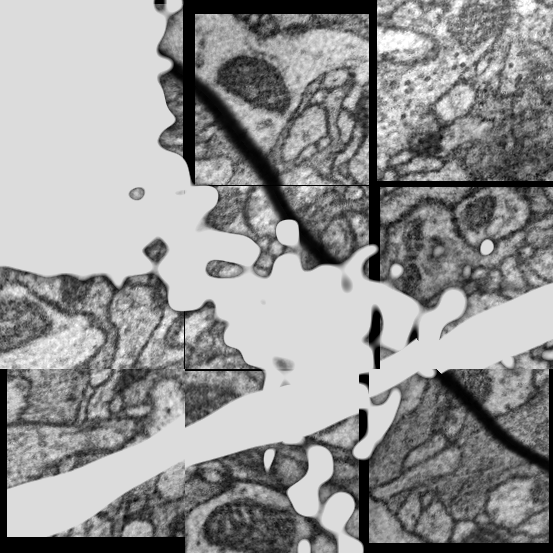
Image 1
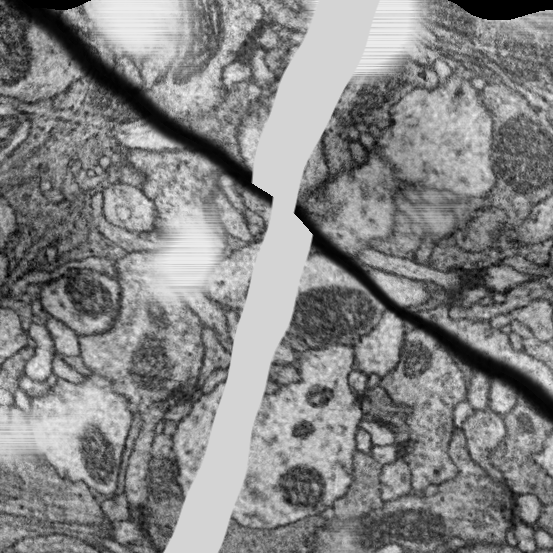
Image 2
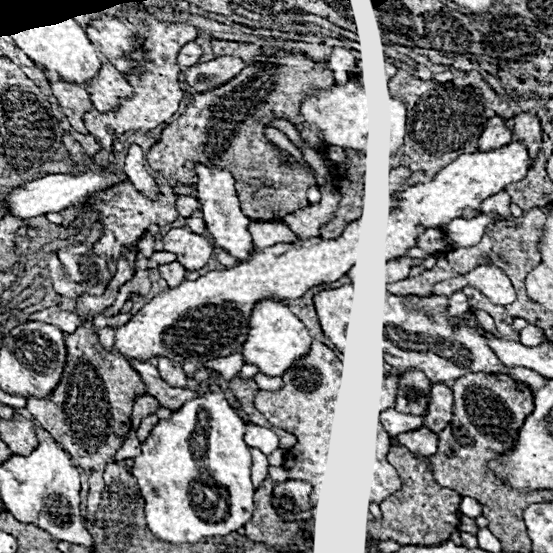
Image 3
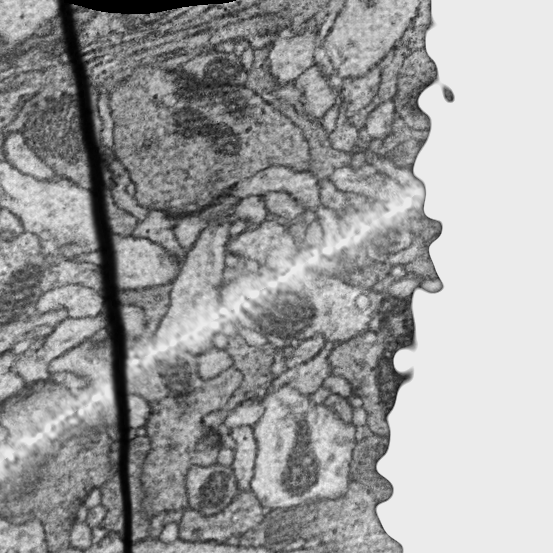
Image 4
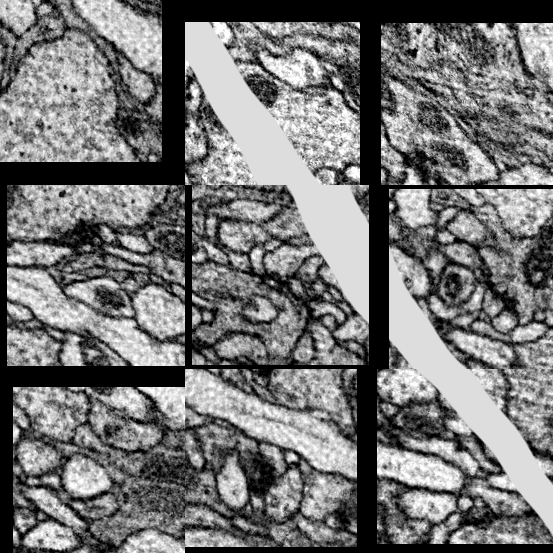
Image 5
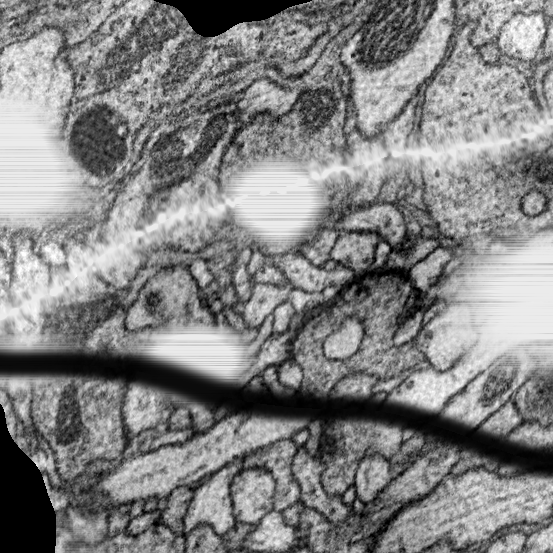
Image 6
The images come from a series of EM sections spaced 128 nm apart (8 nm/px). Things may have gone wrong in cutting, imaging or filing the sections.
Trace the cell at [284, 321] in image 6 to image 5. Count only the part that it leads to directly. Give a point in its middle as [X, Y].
[306, 274]

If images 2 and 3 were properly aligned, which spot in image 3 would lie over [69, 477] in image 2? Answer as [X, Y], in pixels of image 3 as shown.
[29, 522]

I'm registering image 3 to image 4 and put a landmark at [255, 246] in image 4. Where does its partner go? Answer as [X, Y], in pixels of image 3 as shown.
[196, 258]

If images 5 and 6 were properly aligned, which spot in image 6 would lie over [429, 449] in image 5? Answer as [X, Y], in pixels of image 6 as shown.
[192, 431]

